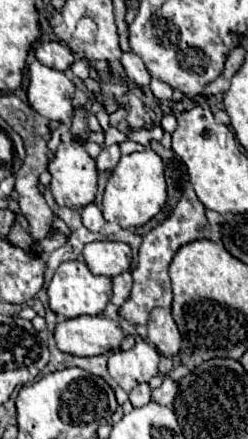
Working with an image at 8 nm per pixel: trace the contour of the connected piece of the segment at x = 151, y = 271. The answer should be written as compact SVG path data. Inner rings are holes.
M189 186L181 200L177 202L177 206L173 208L171 216L159 224L157 228L153 228L151 232L147 232L143 236L143 244L139 248L139 264L137 268L133 270L133 292L131 292L131 298L119 308L119 314L129 320L131 324L147 324L147 318L149 318L149 312L155 308L155 306L163 306L163 308L171 308L171 298L173 298L173 292L171 292L171 280L169 280L169 264L173 260L173 256L177 254L177 250L189 242L195 242L195 240L203 240L203 238L209 238L209 230L211 226L207 224L207 218L205 218L205 208L203 204L199 202L199 198L195 196L193 188Z

